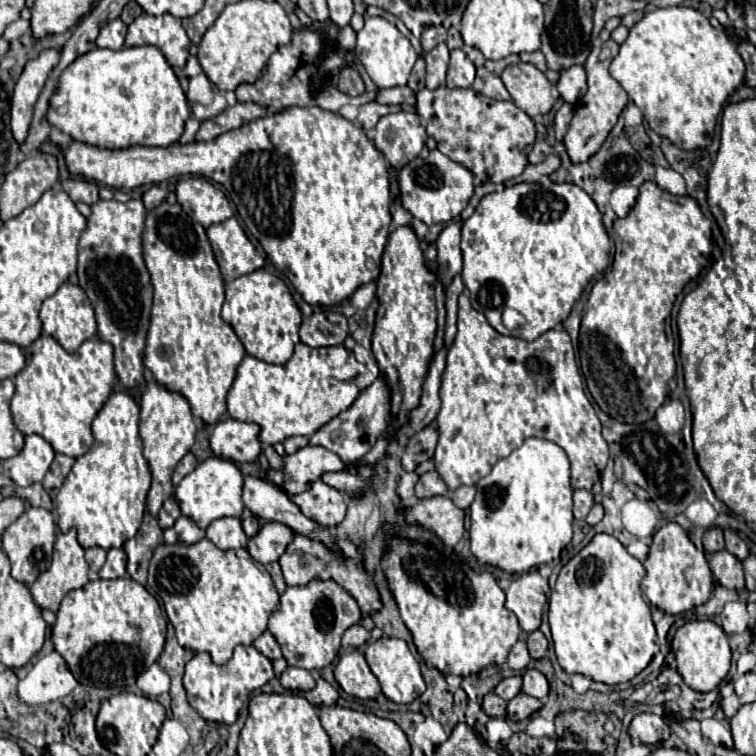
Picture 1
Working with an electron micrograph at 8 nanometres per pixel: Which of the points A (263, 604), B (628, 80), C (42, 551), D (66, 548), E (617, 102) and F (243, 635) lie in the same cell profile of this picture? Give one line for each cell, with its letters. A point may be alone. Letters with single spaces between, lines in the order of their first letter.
A F
B
C
D
E

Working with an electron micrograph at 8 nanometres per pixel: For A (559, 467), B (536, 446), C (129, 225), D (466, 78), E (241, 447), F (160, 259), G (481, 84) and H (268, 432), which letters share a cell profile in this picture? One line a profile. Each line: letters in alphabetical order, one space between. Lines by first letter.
A B
C
D
E
F
G
H

